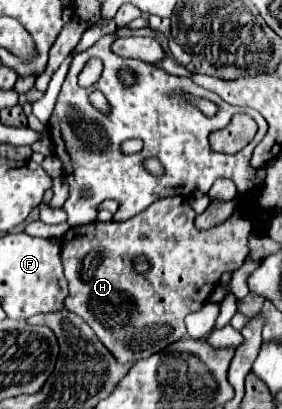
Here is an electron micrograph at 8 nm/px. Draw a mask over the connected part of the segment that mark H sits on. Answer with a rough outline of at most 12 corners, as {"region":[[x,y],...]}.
{"region":[[186,197],[62,237],[66,309],[118,363],[182,339],[248,257]]}

